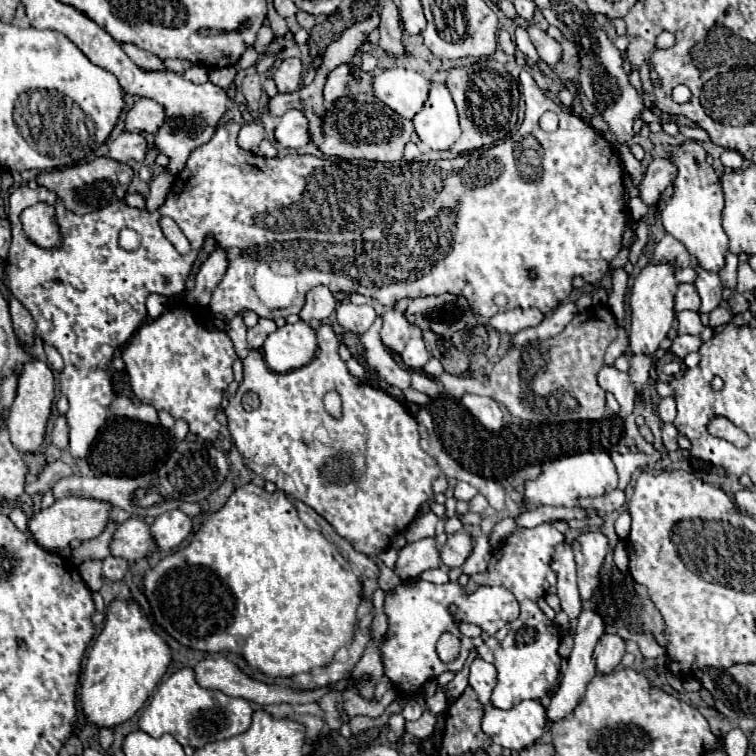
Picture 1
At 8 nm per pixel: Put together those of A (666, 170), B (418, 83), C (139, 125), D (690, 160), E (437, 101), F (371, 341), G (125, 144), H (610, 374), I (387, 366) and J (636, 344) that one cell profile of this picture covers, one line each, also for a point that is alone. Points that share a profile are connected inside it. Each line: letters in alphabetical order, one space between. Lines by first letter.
A
B
C
D
E
F I
G
H
J

